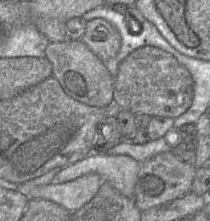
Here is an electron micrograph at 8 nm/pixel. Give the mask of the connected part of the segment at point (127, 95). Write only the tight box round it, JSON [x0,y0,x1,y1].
[113,46,194,119]

